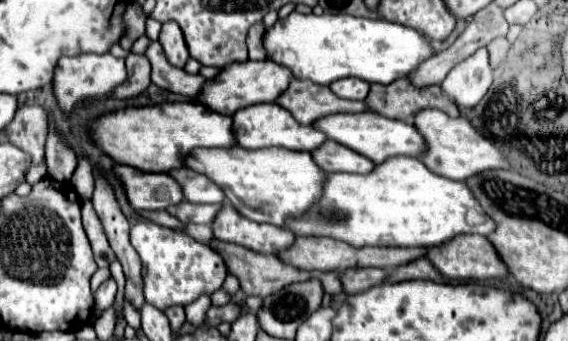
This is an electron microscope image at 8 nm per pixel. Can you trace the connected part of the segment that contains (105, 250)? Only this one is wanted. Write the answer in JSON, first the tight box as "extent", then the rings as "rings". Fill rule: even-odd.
{"extent":[82,202,116,268],"rings":[[[90,202],[82,204],[82,222],[84,222],[84,230],[88,234],[88,240],[92,244],[98,268],[110,268],[110,264],[116,260],[116,254],[112,252],[108,238],[104,234],[104,228],[100,224],[100,218],[94,212],[94,206]]]}

